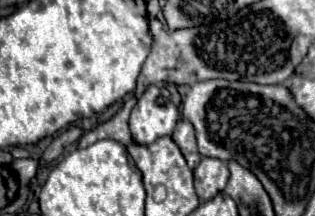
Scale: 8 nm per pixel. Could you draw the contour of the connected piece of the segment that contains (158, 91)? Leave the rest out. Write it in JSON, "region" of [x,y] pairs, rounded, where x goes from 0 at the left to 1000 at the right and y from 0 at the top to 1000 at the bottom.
{"region":[[[476,398],[419,500],[413,611],[425,657],[483,667],[508,630],[552,611],[565,565],[565,500],[540,463],[540,426],[521,398]]]}

